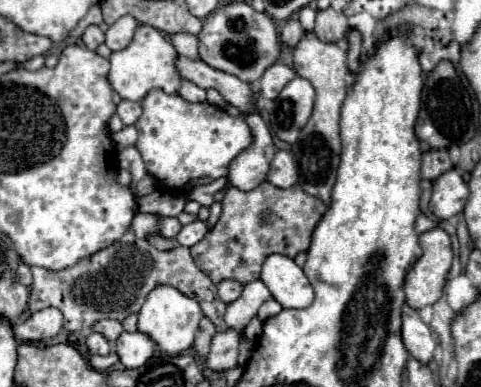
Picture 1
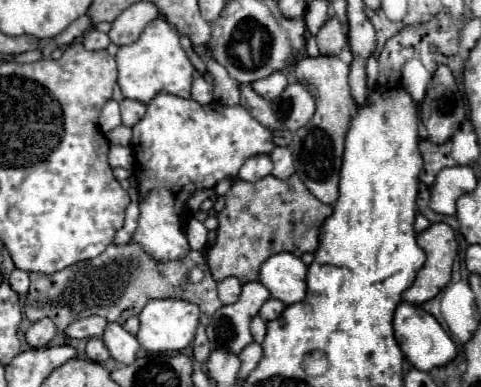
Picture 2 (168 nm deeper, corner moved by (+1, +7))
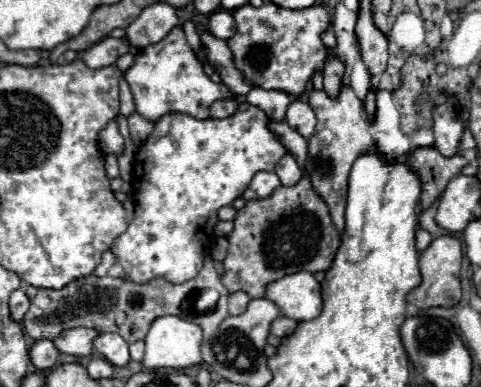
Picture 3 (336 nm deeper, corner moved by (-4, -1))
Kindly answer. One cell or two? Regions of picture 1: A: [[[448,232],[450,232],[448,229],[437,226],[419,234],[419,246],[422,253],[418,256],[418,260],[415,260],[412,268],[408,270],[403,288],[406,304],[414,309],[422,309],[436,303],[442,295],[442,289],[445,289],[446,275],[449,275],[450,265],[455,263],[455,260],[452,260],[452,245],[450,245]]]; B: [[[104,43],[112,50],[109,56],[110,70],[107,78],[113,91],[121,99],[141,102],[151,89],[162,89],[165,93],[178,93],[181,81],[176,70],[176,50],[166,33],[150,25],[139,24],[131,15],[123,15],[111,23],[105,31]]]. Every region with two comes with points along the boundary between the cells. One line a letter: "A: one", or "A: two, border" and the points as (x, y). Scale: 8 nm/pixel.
A: one
B: two, border (139, 24), (128, 44), (119, 50), (112, 51)

